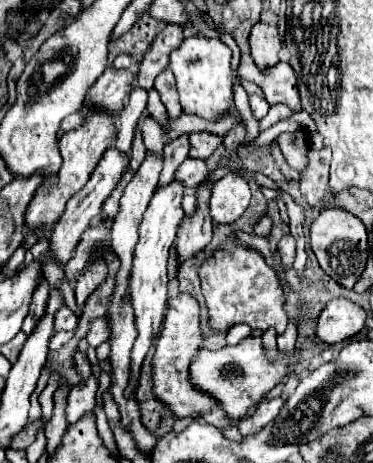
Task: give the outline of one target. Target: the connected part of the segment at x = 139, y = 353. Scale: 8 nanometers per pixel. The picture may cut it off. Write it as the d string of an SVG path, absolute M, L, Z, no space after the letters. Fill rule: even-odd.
M171 180L167 186L159 186L153 192L153 198L149 202L149 208L143 216L143 222L139 226L139 244L135 246L135 258L133 258L133 270L131 270L131 300L133 300L133 310L135 310L135 324L139 330L137 342L131 352L131 384L129 388L133 390L137 386L141 362L153 342L153 338L159 332L161 320L165 316L167 308L167 258L169 258L169 248L173 246L177 232L181 228L181 220L185 218L183 210L183 184L179 180Z

